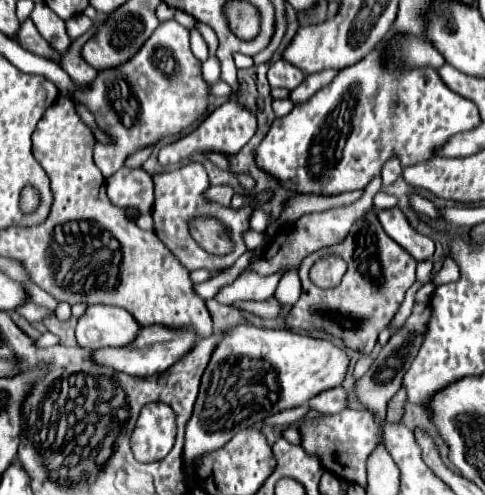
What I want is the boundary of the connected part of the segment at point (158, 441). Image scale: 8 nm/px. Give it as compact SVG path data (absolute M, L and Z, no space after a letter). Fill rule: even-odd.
M151 402L141 410L131 436L131 448L139 462L155 462L169 454L175 442L175 414L163 402Z

